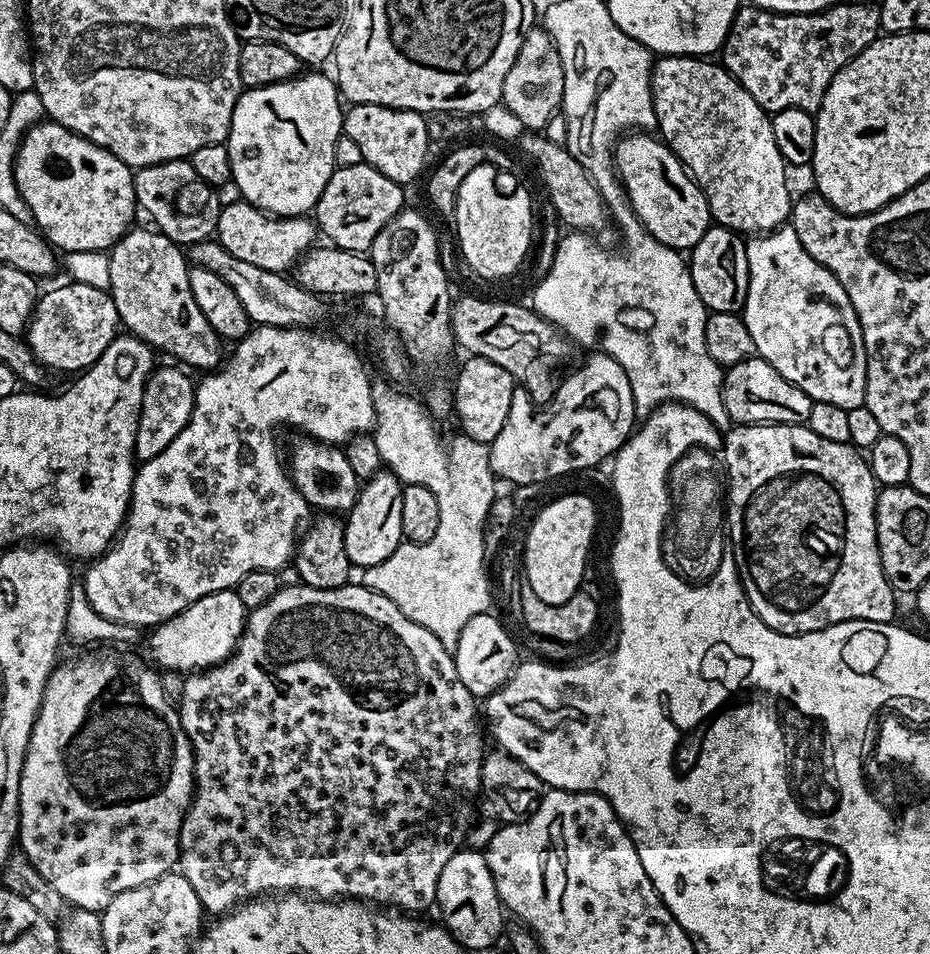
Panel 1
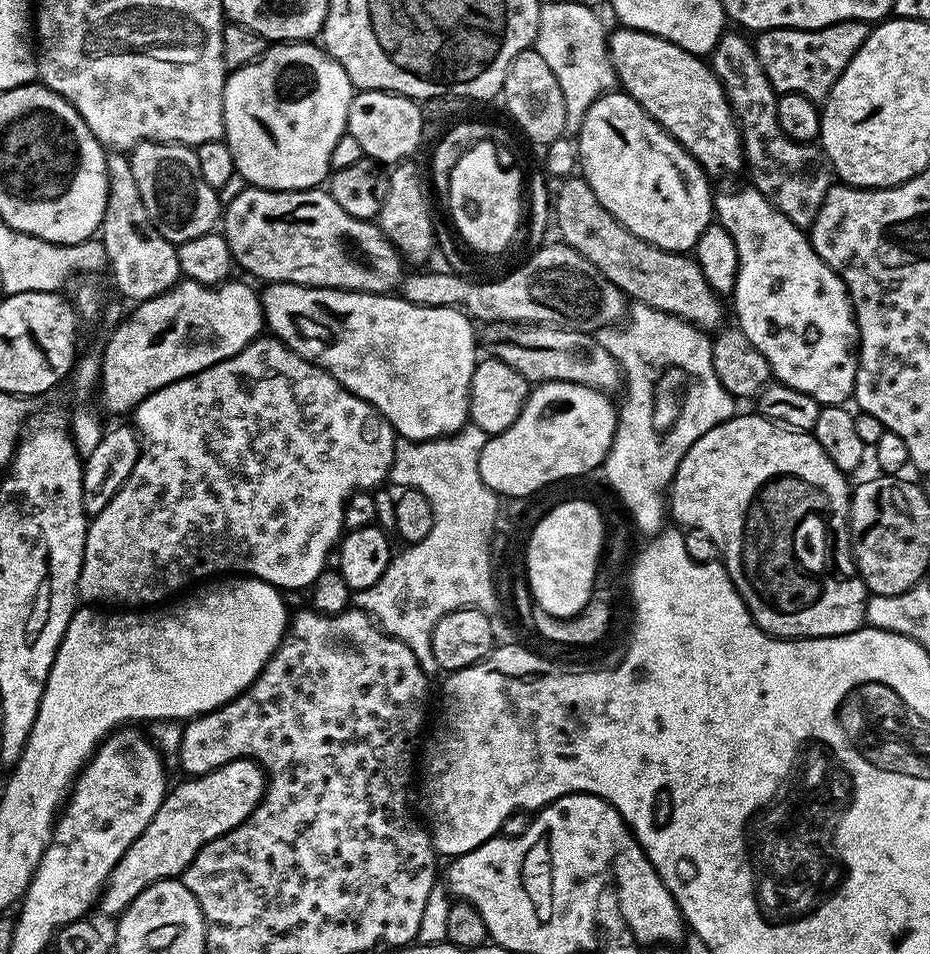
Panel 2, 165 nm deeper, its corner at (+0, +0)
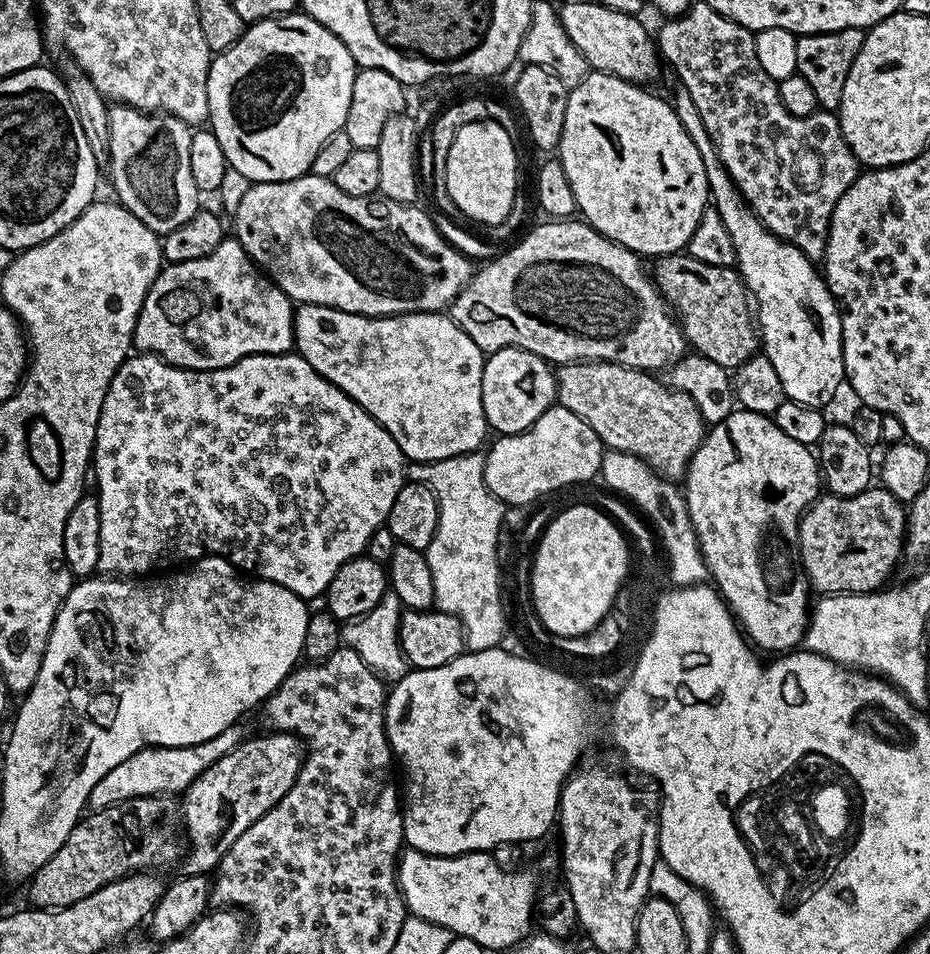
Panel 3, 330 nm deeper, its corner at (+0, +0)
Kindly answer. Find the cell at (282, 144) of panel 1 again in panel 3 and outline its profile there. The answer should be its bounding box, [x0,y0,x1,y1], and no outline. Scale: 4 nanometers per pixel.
[207,10,358,184]

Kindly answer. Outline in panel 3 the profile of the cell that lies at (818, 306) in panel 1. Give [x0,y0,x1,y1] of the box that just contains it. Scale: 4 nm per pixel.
[670,86,845,409]

